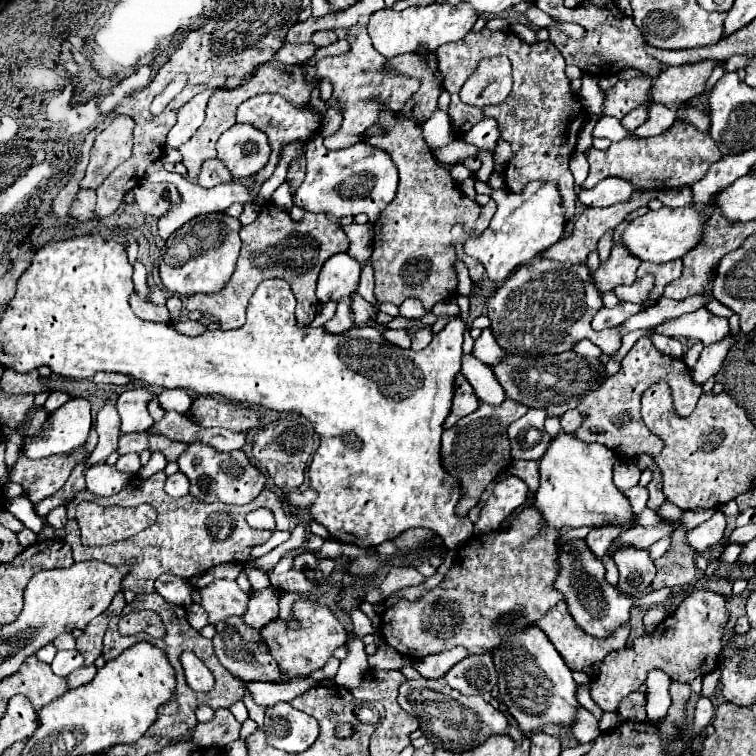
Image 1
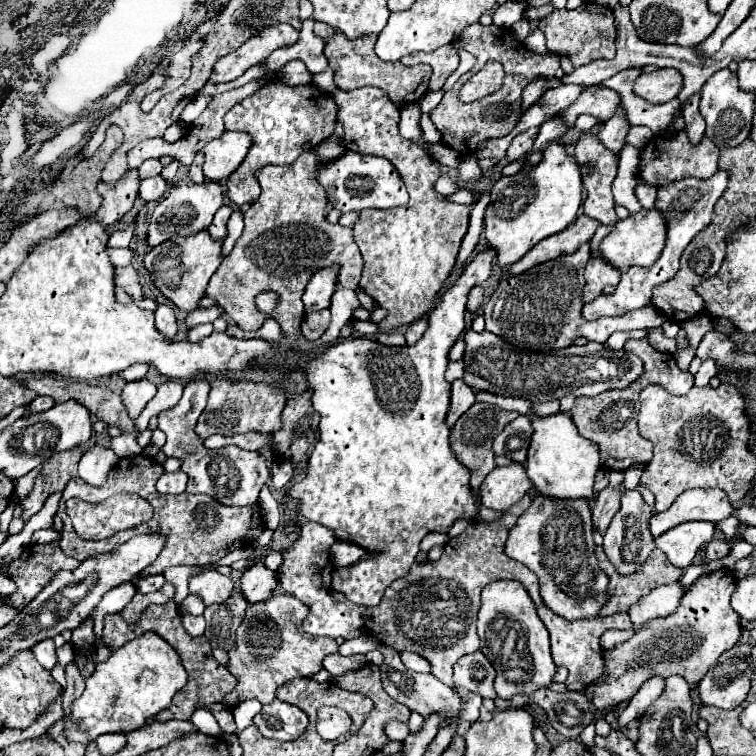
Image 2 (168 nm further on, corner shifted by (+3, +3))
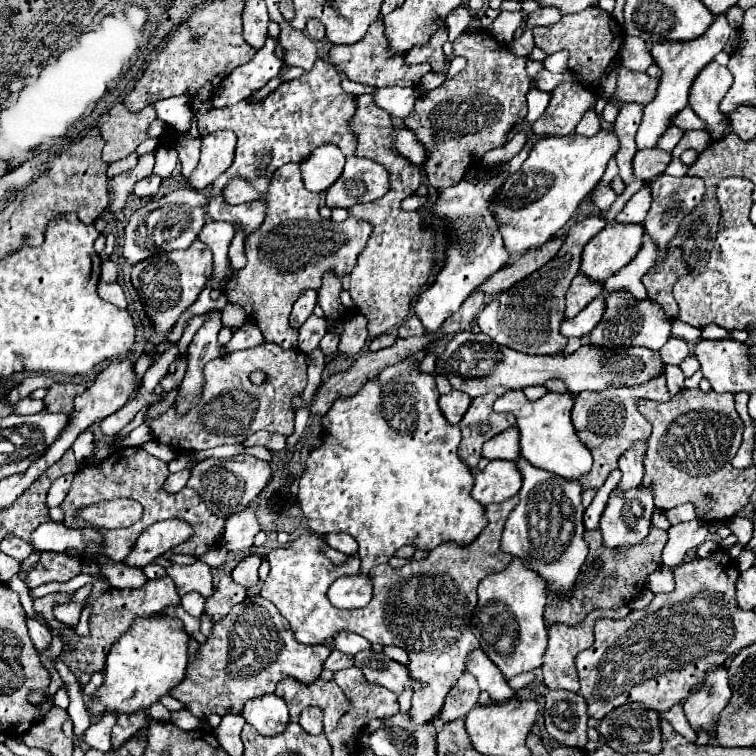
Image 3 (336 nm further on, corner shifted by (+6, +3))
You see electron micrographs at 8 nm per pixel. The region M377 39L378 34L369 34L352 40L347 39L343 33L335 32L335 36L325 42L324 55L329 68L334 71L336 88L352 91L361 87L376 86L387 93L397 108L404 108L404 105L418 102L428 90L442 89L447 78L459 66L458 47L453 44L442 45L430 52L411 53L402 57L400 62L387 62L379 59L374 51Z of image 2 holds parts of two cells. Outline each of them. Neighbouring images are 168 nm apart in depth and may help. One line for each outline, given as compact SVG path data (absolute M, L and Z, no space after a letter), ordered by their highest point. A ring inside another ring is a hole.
M335 32L335 36L325 42L324 55L327 58L329 68L334 71L336 88L343 91L352 91L361 87L376 86L387 93L387 96L394 105L397 105L397 108L404 108L404 105L418 102L425 93L428 93L429 80L432 75L431 65L406 66L400 62L381 60L374 51L377 39L378 34L369 34L352 40L347 39L343 33Z
M453 44L442 45L437 50L430 52L414 52L402 57L400 63L406 66L417 64L431 65L432 75L429 80L429 90L442 89L447 78L459 66L460 55L457 53L458 47Z

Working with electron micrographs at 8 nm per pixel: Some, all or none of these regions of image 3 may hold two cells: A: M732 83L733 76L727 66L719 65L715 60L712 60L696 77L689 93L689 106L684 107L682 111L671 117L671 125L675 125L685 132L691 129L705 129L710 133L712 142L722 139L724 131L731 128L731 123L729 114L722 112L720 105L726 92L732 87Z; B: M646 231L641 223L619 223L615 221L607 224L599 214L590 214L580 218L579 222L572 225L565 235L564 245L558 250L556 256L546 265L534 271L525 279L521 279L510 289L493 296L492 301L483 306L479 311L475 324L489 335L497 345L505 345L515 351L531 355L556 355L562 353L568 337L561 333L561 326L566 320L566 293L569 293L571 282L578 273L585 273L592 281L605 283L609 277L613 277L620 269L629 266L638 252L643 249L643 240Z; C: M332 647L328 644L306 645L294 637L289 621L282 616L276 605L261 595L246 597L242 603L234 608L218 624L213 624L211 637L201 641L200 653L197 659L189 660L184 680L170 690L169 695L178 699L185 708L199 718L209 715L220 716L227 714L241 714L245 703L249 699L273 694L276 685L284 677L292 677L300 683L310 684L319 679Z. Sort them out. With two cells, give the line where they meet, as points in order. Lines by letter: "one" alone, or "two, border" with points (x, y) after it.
A: two, border (689, 105), (698, 117), (705, 128)
B: two, border (607, 224), (585, 245), (581, 252), (581, 272)
C: one

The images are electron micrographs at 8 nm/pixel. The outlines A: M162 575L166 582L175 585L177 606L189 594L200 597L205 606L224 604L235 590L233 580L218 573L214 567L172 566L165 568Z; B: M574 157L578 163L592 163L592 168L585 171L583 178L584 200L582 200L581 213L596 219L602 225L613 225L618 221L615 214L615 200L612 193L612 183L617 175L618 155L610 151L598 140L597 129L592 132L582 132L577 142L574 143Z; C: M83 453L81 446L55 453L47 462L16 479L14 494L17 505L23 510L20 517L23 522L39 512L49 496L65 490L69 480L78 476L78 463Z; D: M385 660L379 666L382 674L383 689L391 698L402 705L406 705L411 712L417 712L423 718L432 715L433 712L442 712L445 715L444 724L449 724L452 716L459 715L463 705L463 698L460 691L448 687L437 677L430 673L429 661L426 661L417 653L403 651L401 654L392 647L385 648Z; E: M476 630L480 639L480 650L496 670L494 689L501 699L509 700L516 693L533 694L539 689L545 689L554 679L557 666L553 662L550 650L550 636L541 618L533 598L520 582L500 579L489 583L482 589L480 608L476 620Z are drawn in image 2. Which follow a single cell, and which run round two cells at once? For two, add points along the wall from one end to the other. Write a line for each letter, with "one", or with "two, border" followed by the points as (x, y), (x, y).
A: two, border (205, 567), (188, 579), (187, 589), (189, 593)
B: one
C: two, border (41, 465), (40, 471), (33, 479), (30, 491), (17, 501)
D: two, border (400, 654), (400, 660), (412, 670), (429, 672)
E: one

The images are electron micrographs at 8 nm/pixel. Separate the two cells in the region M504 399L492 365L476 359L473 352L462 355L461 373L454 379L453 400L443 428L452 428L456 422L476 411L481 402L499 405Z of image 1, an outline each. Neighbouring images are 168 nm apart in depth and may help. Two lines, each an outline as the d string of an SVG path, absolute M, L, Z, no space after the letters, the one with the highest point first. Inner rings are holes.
M473 352L462 355L461 373L481 402L499 405L503 401L503 388L494 375L492 365L477 360Z
M462 373L456 374L452 405L450 413L443 424L443 428L452 428L462 417L476 411L480 404L481 400L473 392L472 385L468 383L468 380L465 379Z

